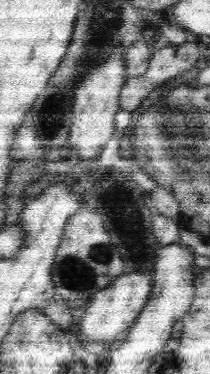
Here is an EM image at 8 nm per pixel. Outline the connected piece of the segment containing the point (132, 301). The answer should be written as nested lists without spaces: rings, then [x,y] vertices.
[[[130,271],[92,296],[79,321],[79,330],[82,331],[87,342],[109,343],[111,347],[117,344],[132,327],[142,308],[148,303],[148,299],[152,297],[153,287],[152,273]]]

